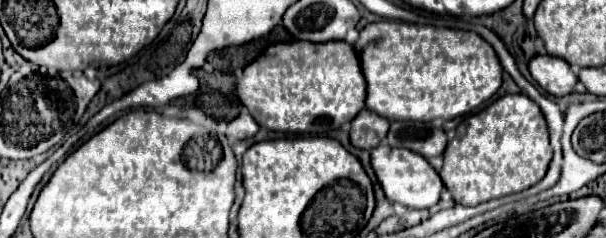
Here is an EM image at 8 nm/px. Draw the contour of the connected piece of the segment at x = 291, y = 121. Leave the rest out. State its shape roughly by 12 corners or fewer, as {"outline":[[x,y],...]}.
{"outline":[[279,42],[243,70],[263,128],[323,134],[363,108],[353,44]]}

